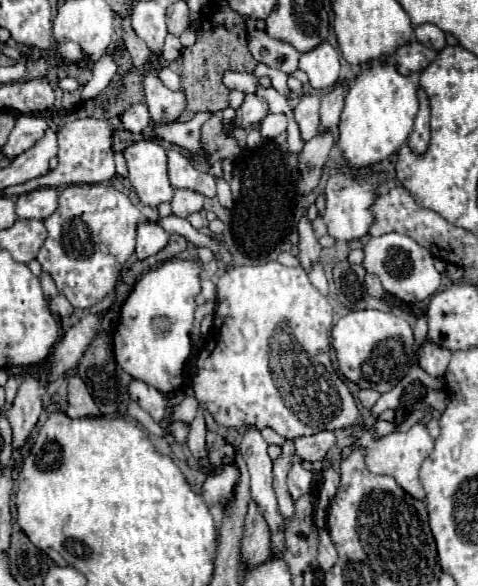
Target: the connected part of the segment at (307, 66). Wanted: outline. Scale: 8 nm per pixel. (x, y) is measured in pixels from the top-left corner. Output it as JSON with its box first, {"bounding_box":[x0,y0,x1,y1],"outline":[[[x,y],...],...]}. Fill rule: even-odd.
{"bounding_box":[299,41,339,89],"outline":[[[323,41],[315,49],[301,53],[299,69],[307,73],[313,89],[327,89],[339,77],[339,55],[327,41]]]}

